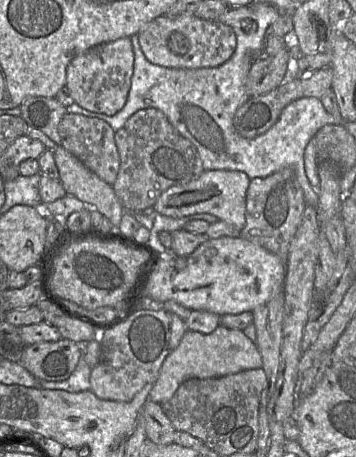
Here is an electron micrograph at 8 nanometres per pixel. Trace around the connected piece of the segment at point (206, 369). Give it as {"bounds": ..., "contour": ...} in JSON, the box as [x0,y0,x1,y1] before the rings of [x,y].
{"bounds":[148,325,262,404],"contour":[[[222,325],[209,334],[187,330],[178,346],[162,362],[148,399],[158,404],[168,401],[178,386],[190,378],[223,377],[244,370],[262,368],[262,366],[262,357],[256,344],[242,330],[229,329]]]}

